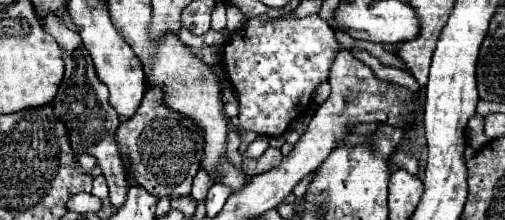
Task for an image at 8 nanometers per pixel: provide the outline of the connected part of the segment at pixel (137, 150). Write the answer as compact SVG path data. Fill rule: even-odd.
M149 88L135 116L121 120L115 132L115 140L117 148L121 150L125 170L133 168L133 178L137 180L137 184L145 186L155 198L175 198L191 192L191 180L201 168L203 136L189 118L171 112L163 104L163 94L159 88Z

